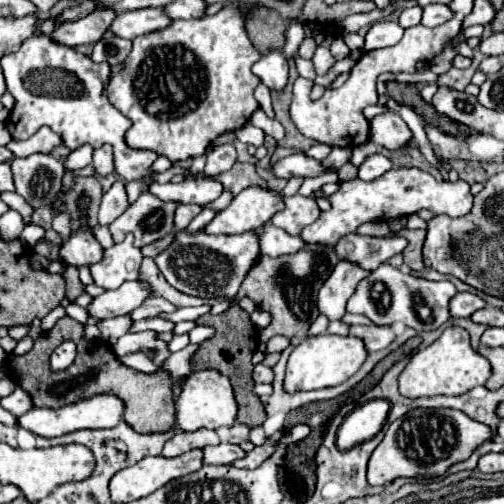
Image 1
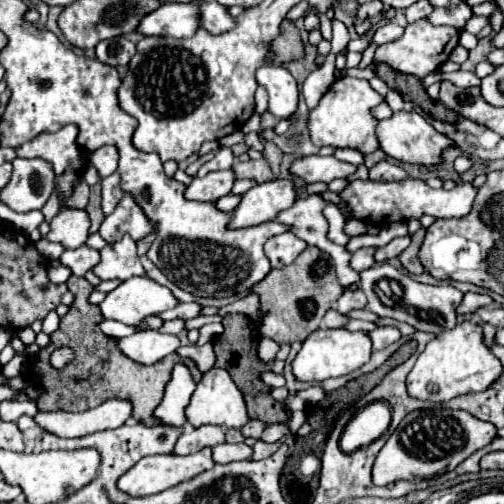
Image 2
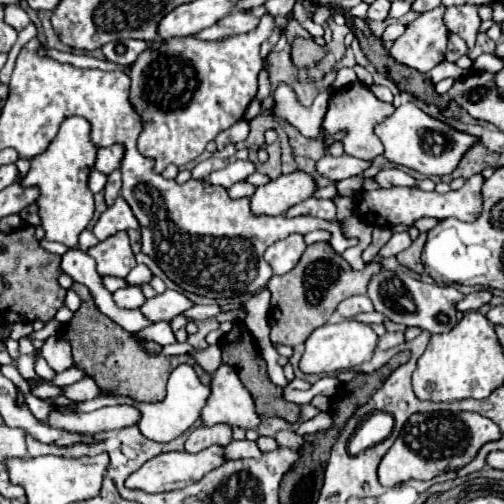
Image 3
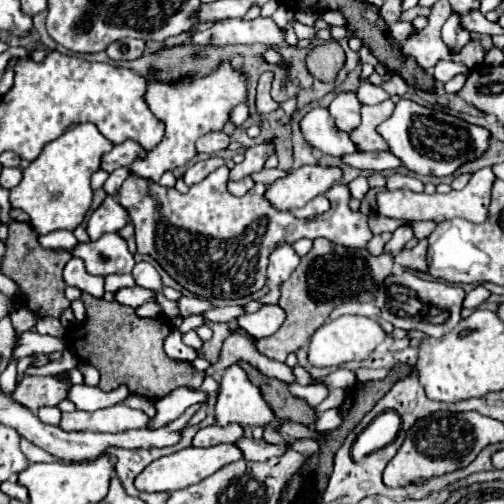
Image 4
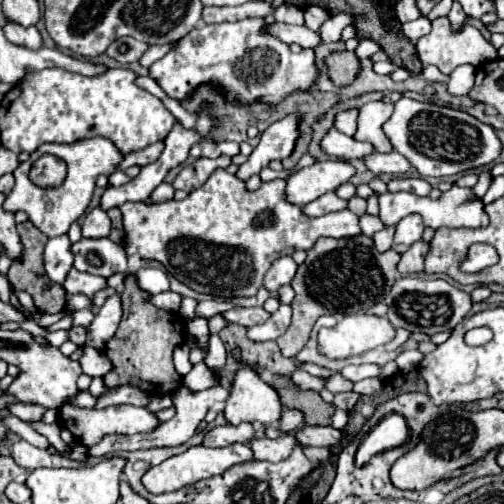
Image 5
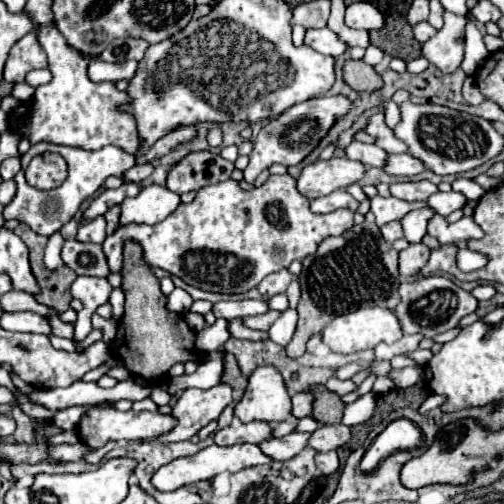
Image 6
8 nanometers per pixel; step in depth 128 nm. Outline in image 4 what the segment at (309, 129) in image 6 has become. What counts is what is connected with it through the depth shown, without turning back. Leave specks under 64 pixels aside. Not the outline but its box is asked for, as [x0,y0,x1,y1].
[230,140,276,180]

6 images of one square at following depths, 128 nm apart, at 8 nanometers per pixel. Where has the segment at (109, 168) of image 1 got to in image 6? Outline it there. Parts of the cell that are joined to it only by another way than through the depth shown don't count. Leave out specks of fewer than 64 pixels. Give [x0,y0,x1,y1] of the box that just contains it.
[136,126,196,164]

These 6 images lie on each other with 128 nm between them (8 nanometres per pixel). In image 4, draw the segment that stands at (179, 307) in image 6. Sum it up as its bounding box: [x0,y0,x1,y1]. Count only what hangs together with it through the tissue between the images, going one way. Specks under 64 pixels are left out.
[114,286,156,308]

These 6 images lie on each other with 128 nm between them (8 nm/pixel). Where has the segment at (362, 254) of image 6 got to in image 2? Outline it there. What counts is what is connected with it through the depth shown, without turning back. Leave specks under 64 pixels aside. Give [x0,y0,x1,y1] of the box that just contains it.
[252,246,356,344]

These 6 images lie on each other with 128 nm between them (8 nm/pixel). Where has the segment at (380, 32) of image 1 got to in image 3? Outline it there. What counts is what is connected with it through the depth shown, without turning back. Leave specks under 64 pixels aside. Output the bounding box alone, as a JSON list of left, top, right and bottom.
[382,22,406,42]

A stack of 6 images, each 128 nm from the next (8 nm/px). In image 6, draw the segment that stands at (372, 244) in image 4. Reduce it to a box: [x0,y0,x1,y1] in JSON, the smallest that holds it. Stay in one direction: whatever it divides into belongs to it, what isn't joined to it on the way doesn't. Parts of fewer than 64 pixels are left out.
[380,222,404,244]

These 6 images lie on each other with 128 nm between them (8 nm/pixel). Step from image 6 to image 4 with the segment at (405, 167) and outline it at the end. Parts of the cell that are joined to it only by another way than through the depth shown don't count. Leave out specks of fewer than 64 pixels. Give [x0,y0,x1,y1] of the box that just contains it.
[342,152,400,172]

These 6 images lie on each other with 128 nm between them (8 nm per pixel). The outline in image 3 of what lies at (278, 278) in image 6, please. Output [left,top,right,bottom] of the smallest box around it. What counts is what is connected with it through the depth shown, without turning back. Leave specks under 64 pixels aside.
[264,234,306,274]

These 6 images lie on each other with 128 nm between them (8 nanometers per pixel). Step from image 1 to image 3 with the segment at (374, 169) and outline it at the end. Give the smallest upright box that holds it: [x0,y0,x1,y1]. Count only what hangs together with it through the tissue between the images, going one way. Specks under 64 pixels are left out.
[374,168,416,188]

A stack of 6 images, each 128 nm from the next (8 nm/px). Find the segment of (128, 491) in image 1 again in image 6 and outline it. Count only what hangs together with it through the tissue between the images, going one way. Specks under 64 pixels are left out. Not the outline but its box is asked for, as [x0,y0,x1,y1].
[152,444,272,490]

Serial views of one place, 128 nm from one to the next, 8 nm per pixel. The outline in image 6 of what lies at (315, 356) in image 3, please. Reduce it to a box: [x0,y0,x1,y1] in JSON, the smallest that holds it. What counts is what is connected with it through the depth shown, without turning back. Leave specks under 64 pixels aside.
[322,306,402,354]

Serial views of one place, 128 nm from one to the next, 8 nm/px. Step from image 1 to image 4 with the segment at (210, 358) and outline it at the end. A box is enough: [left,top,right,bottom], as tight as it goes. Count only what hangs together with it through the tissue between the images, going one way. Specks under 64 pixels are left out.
[240,362,318,426]

